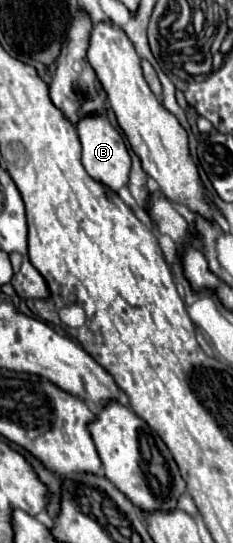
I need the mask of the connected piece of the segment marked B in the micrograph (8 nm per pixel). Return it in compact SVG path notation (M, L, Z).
M88 113L76 123L76 131L82 141L82 163L88 175L100 181L102 185L108 185L114 191L124 187L128 183L128 173L130 173L130 155L120 133L110 125L108 117L104 113Z

